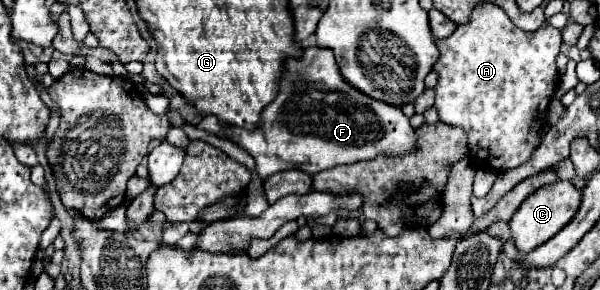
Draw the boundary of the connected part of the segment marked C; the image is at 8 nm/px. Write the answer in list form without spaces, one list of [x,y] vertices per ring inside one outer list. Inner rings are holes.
[[[556,181],[552,185],[544,185],[538,191],[534,191],[514,213],[510,219],[510,231],[512,241],[520,253],[532,251],[532,247],[540,247],[540,243],[546,243],[572,215],[576,213],[576,207],[580,205],[580,189],[572,187],[572,181]]]

